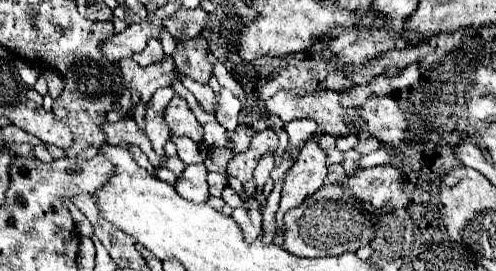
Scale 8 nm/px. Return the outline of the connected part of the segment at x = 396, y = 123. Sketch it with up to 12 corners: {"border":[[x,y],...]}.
{"border":[[370,95],[356,115],[362,127],[382,143],[400,147],[406,121],[400,105],[388,95]]}

